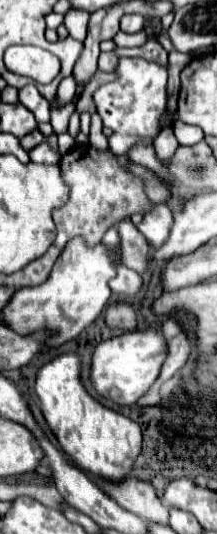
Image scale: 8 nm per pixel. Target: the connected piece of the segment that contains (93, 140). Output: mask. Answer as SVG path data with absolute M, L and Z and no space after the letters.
M98 113L91 116L91 125L89 132L89 144L97 146L100 150L108 148L108 138L102 132L102 120Z

